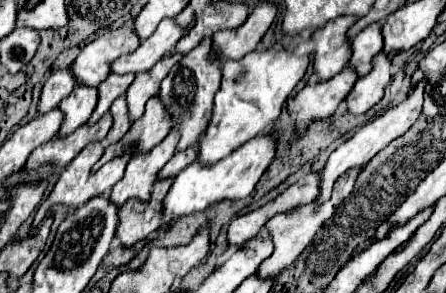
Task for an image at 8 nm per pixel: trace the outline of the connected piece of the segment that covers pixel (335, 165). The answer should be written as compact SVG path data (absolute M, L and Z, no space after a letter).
M420 79L418 85L412 87L412 91L408 93L408 97L406 97L402 103L398 103L396 107L386 109L386 111L384 111L382 115L378 115L376 119L372 119L372 121L368 121L366 125L362 125L346 143L342 143L342 145L330 155L330 159L328 159L326 167L324 167L324 171L320 173L320 201L330 197L332 185L334 185L334 181L336 181L342 173L346 173L350 167L362 167L362 165L366 165L366 163L368 163L380 149L384 149L392 139L404 135L404 133L412 127L412 123L418 119L418 115L420 115L420 111L422 111L422 93L424 93L426 83L428 83L428 79Z

